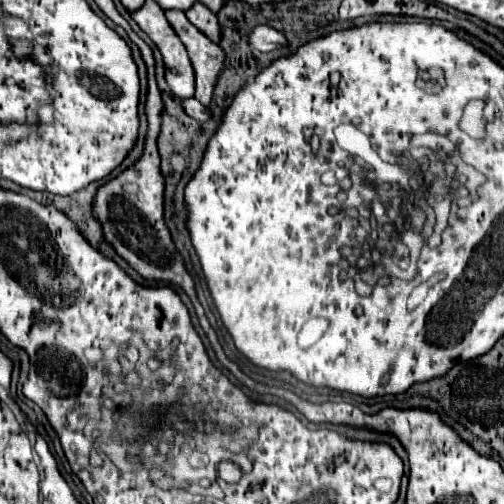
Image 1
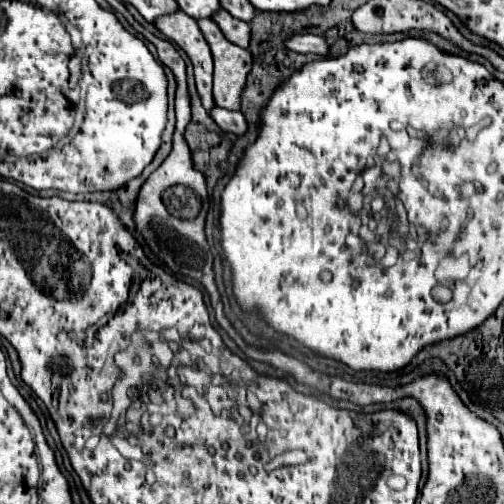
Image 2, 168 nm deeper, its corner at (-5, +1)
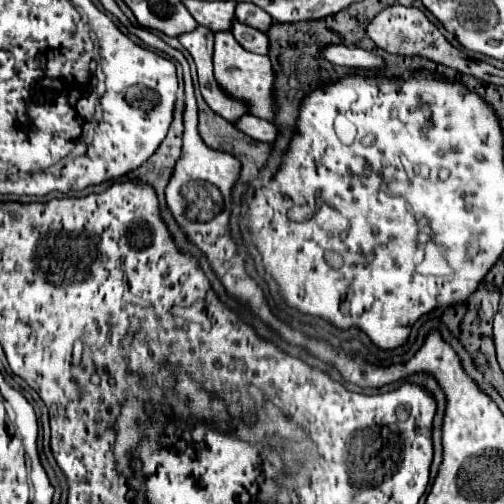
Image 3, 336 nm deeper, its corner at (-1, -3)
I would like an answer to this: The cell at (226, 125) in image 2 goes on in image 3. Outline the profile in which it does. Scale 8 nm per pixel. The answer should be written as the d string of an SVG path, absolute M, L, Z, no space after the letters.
M245 115L245 117L239 119L235 125L237 125L237 129L239 129L241 133L245 133L245 135L257 139L257 141L275 141L275 137L277 137L277 133L279 133L277 127L275 127L271 121L259 119L259 117L255 117L255 115Z

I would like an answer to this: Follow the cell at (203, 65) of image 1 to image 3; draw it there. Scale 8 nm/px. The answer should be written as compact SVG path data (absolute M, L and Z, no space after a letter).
M229 31L215 33L215 55L213 55L213 65L215 65L215 77L219 85L233 97L245 99L251 105L251 113L263 119L273 121L275 119L275 73L271 59L265 55L257 53L247 53L233 37Z

